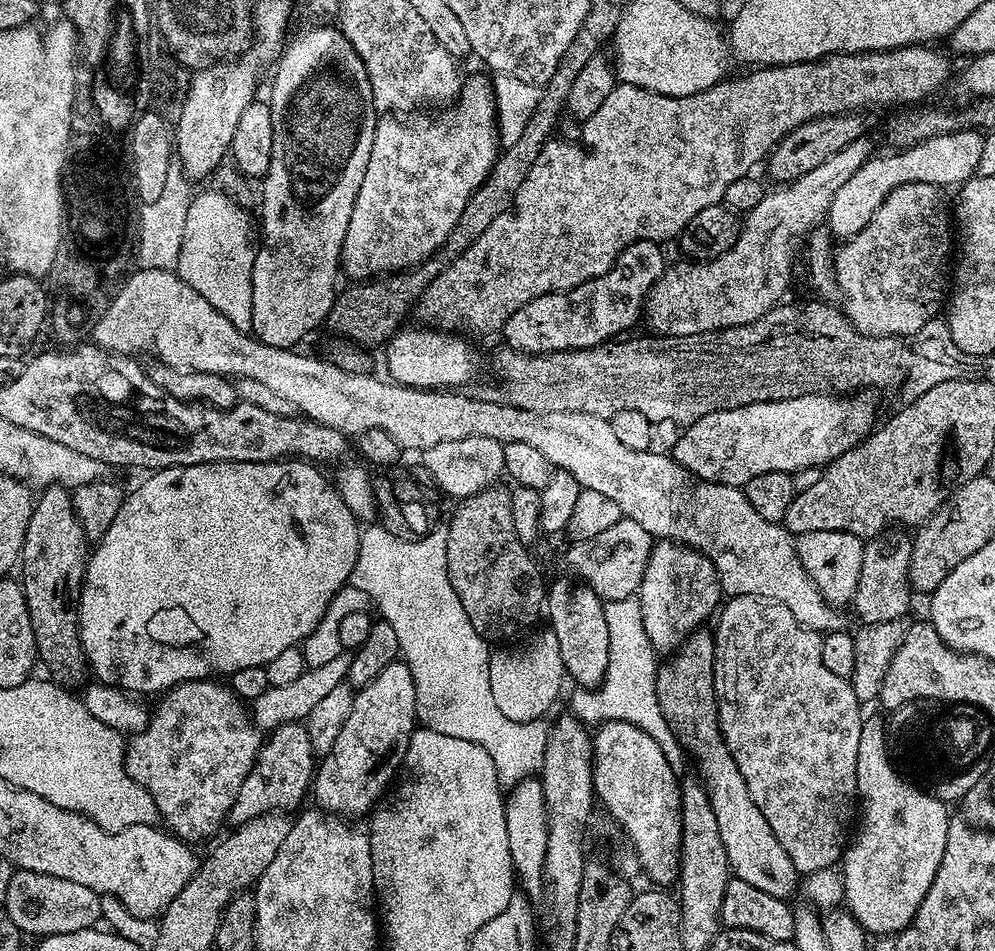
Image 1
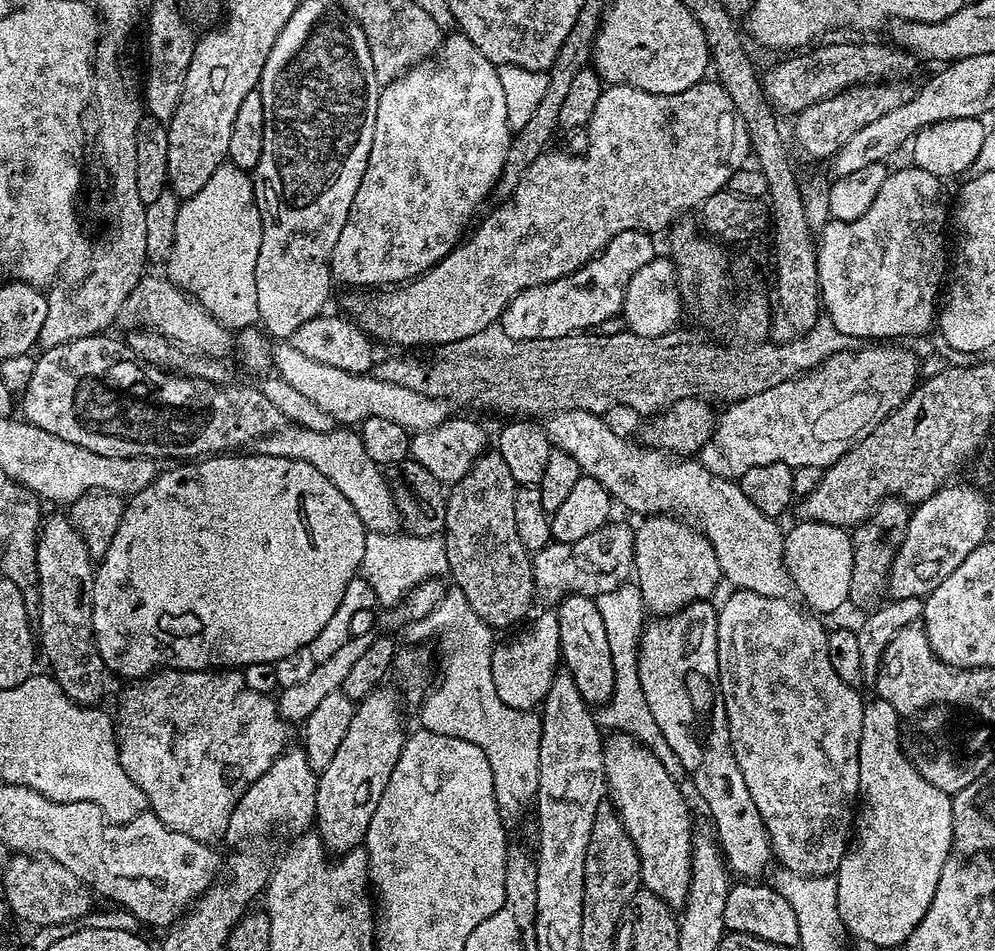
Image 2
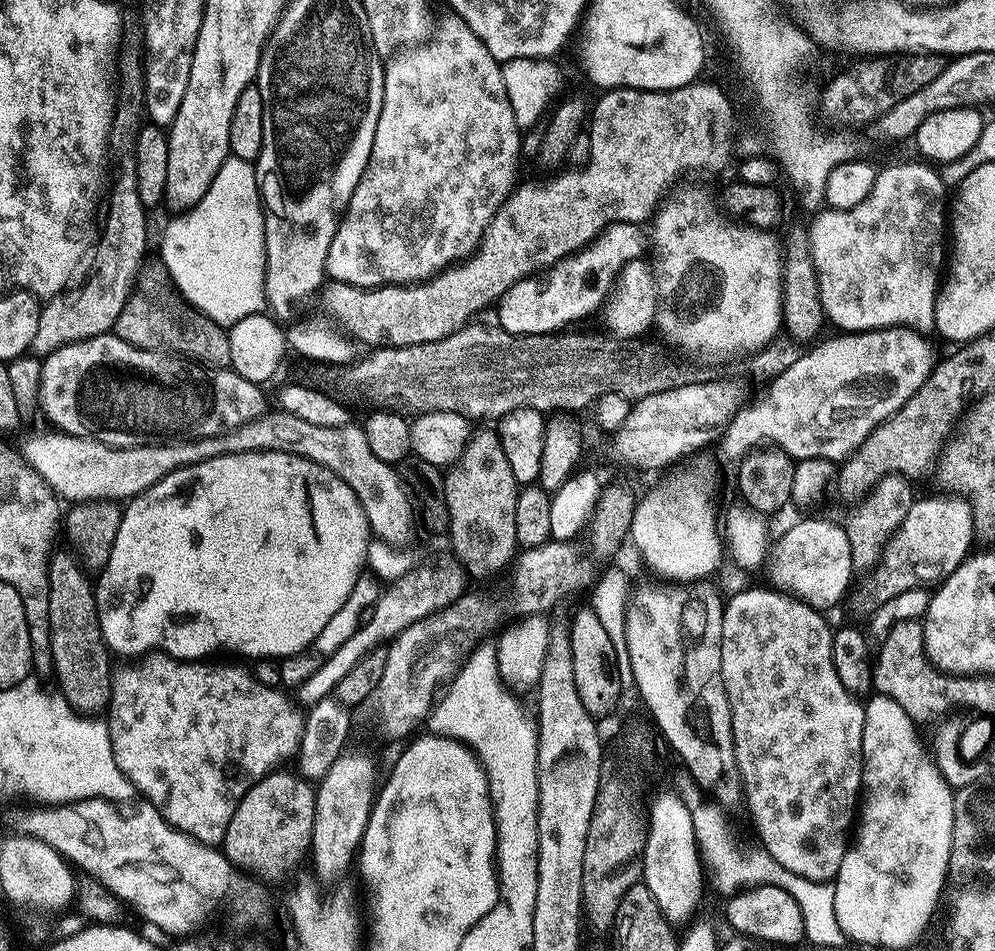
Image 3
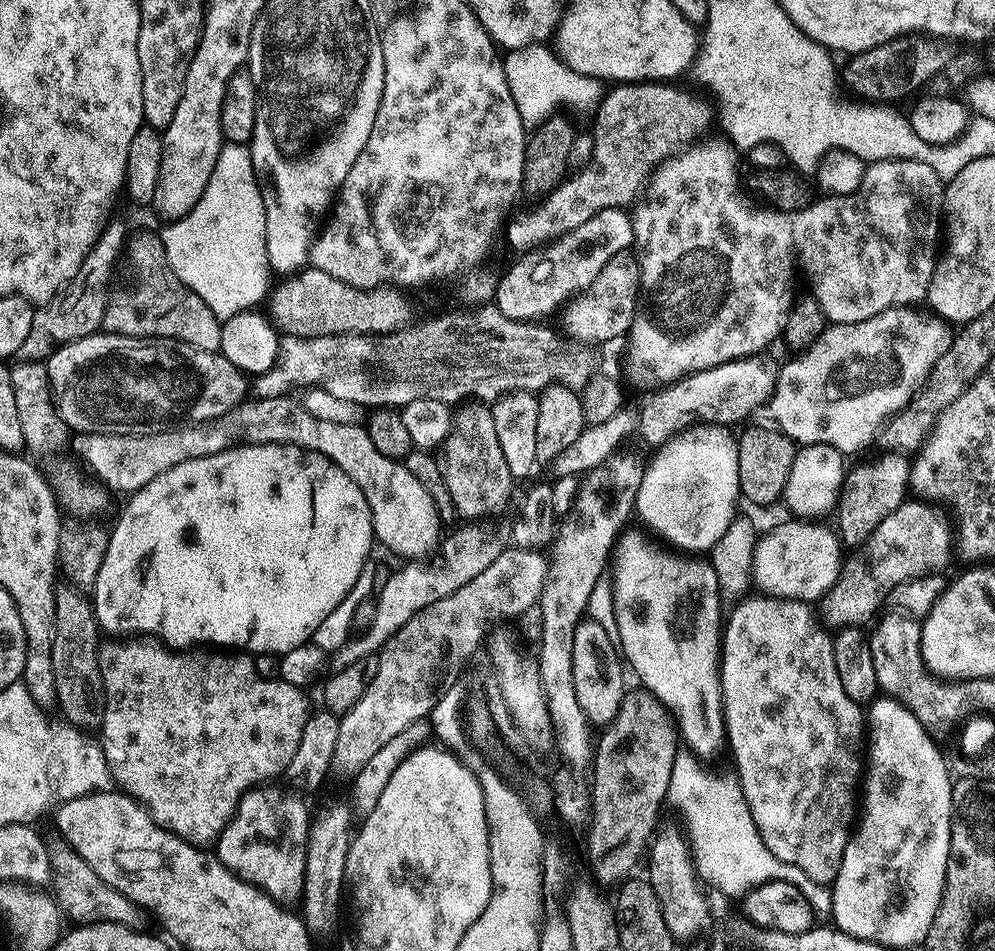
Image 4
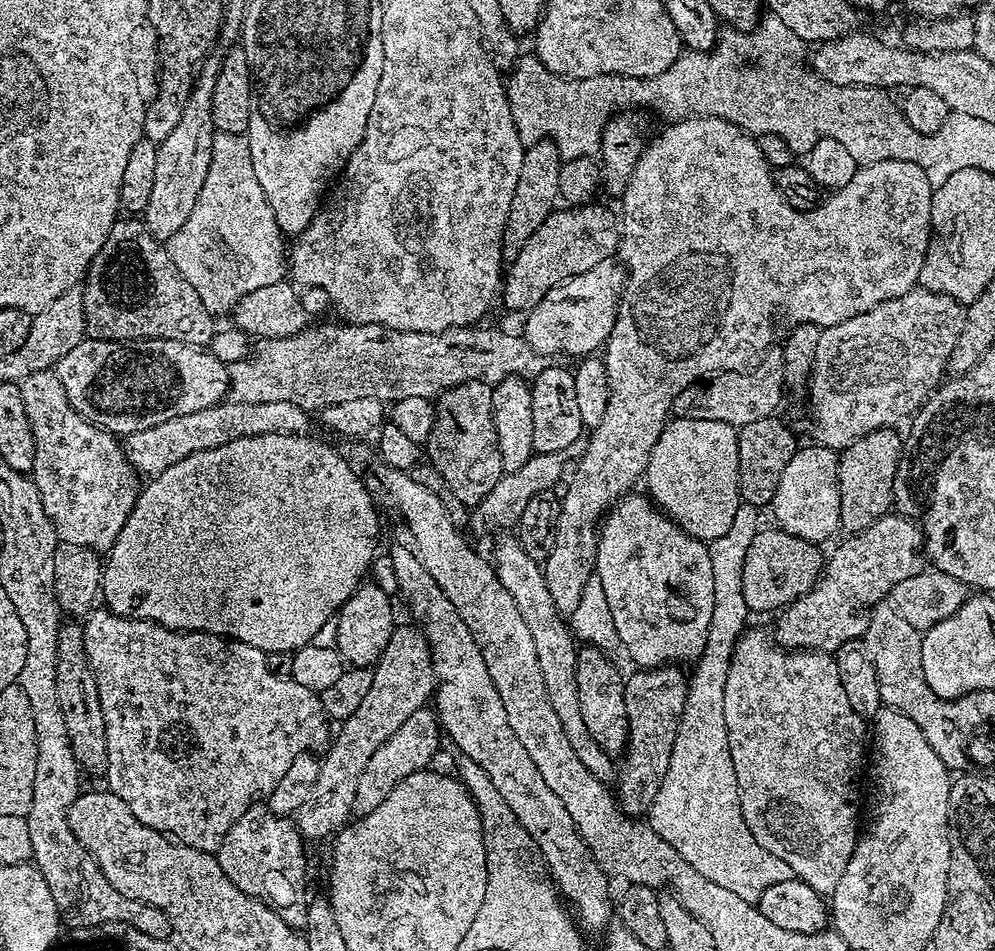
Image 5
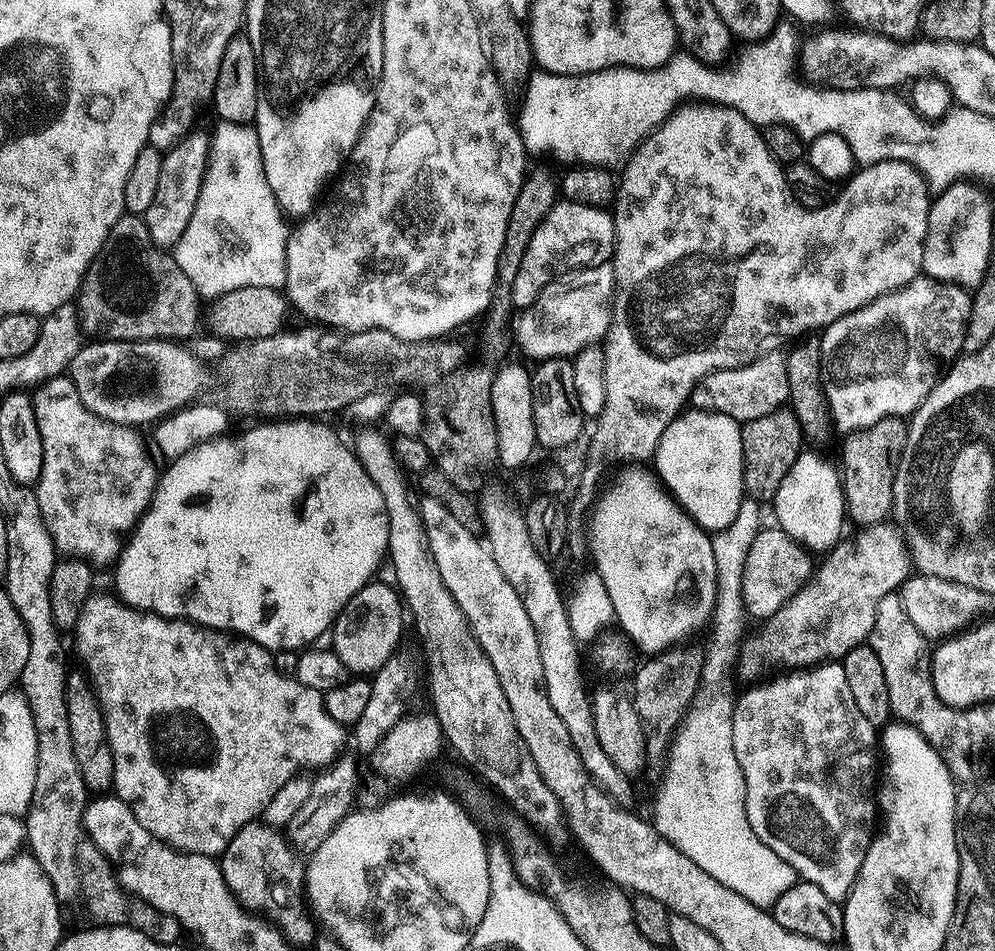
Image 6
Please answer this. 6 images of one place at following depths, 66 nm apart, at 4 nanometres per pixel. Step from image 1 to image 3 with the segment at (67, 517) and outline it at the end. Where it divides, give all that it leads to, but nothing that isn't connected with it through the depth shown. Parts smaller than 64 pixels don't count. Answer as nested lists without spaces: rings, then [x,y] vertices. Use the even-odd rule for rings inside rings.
[[[57,551],[48,561],[52,672],[60,683],[60,695],[73,711],[81,716],[96,718],[107,713],[112,693],[112,672],[108,668],[110,652],[100,632],[100,619],[96,616],[93,581],[88,581],[81,565],[71,555],[68,556]]]

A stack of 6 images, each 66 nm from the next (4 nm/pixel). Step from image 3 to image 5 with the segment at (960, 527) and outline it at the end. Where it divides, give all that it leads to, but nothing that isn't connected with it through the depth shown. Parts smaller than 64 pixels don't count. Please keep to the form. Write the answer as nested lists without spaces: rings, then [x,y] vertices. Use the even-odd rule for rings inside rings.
[[[889,514],[866,530],[843,537],[845,540],[827,557],[819,580],[808,593],[779,613],[775,637],[784,650],[807,650],[836,654],[865,635],[872,611],[891,593],[902,578],[922,568],[922,533],[915,519]]]

